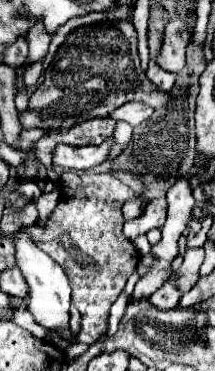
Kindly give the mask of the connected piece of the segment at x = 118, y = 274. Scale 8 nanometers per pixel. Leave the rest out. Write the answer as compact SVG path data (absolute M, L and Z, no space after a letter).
M69 171L65 173L65 189L61 195L61 201L57 209L53 211L53 217L45 221L45 225L29 225L29 237L33 243L45 251L53 261L57 261L63 269L67 267L67 277L73 287L73 307L81 313L81 333L77 335L77 341L83 341L87 345L97 343L101 337L107 335L107 321L109 321L109 309L123 291L129 275L137 269L139 253L135 245L125 239L123 235L123 203L133 197L133 191L123 185L115 175L103 173L103 171Z

